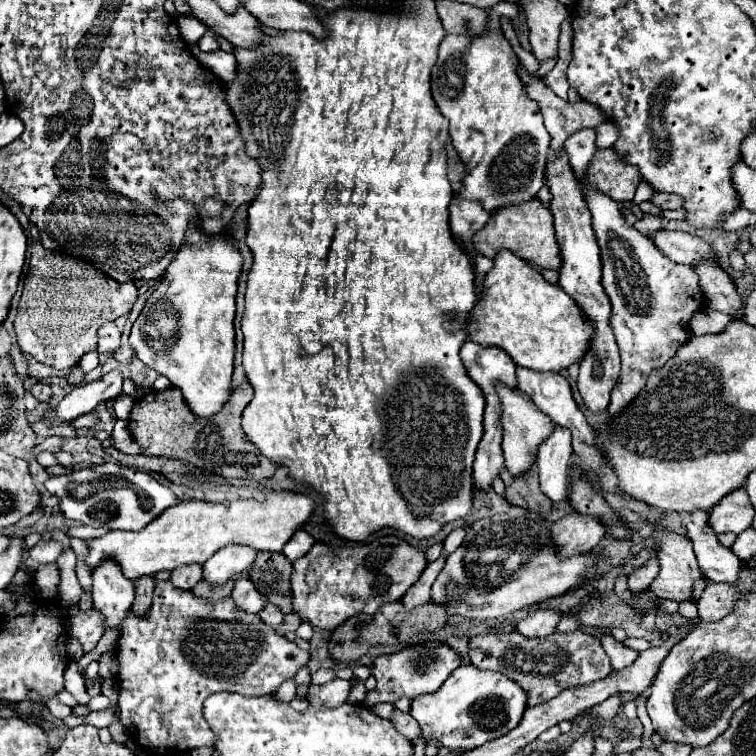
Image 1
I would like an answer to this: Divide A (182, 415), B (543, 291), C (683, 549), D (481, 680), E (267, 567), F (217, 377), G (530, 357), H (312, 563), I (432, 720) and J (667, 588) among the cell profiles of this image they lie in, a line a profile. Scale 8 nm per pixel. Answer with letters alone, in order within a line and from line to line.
A
B G
C J
D I
E
F
H

